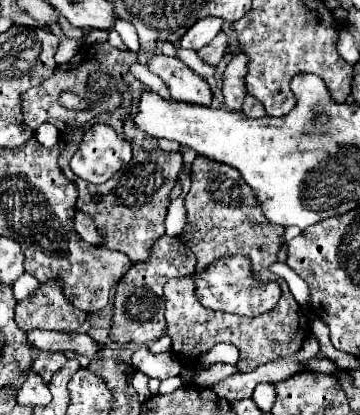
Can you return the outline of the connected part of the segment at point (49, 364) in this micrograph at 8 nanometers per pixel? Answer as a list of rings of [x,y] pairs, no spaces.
[[[43,351],[43,353],[39,353],[39,357],[37,357],[35,363],[33,363],[33,371],[35,371],[37,375],[41,375],[45,383],[49,383],[51,377],[53,377],[53,373],[59,371],[65,361],[67,361],[67,357],[65,357],[63,351],[55,351],[55,353]]]

